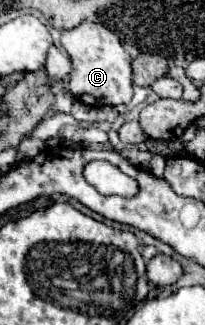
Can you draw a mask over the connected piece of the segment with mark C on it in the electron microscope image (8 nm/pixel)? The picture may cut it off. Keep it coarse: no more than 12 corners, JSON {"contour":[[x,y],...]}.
{"contour":[[106,26],[62,32],[70,90],[90,106],[132,98],[130,54]]}

